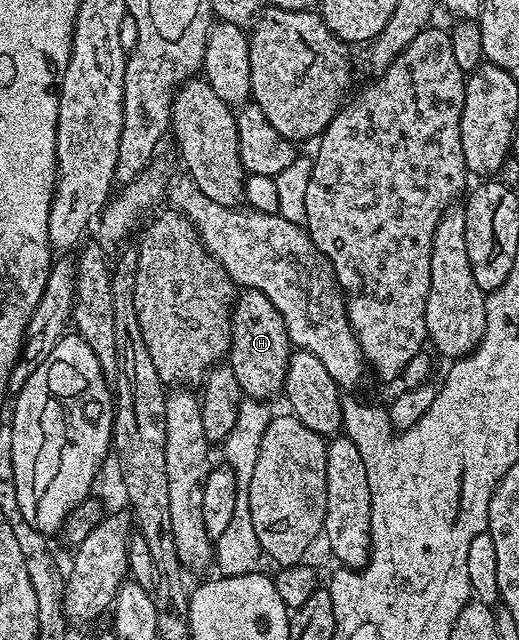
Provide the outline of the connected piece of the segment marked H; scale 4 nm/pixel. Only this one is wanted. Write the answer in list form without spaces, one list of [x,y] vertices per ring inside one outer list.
[[[241,288],[232,303],[230,322],[230,344],[226,363],[238,378],[238,387],[242,387],[245,398],[267,402],[281,392],[288,370],[288,360],[292,358],[294,346],[288,338],[286,323],[282,315],[266,299],[266,295],[257,289]]]

